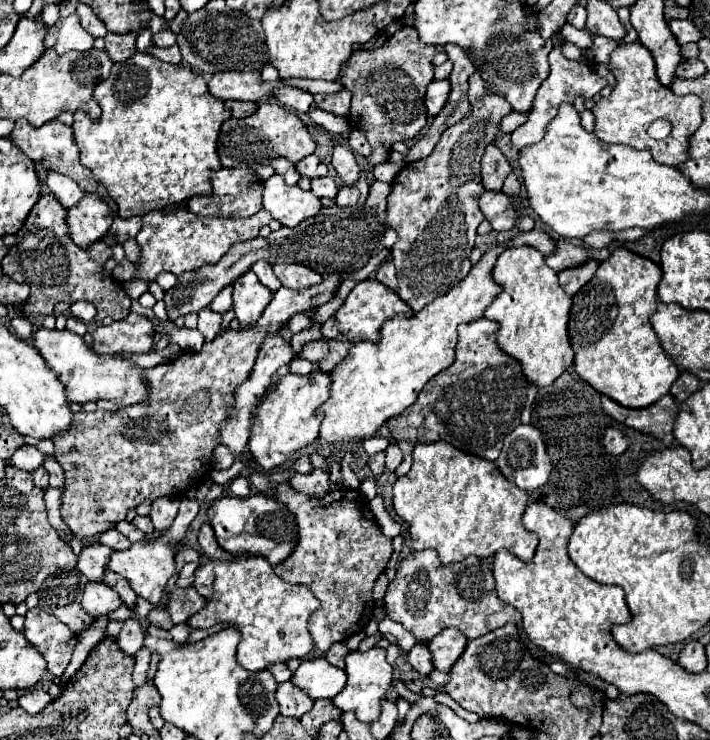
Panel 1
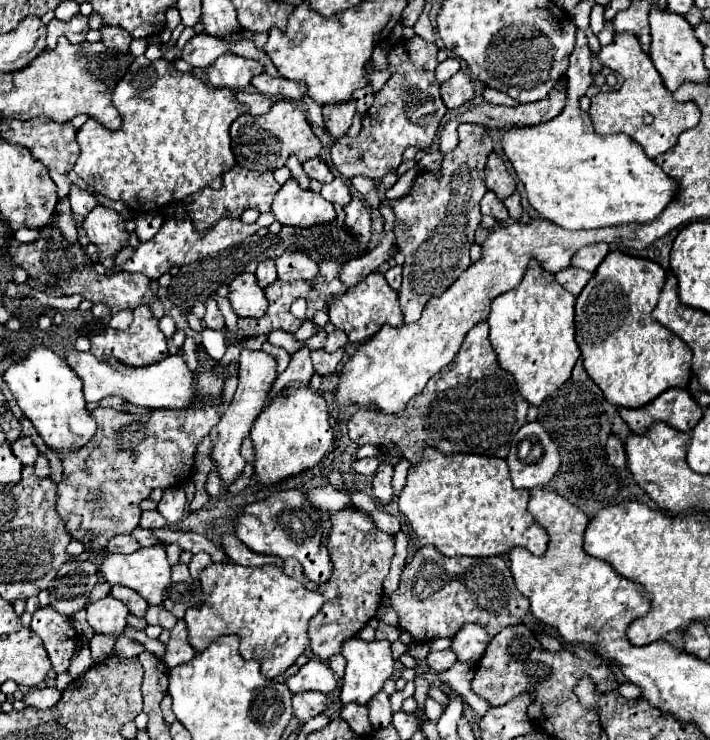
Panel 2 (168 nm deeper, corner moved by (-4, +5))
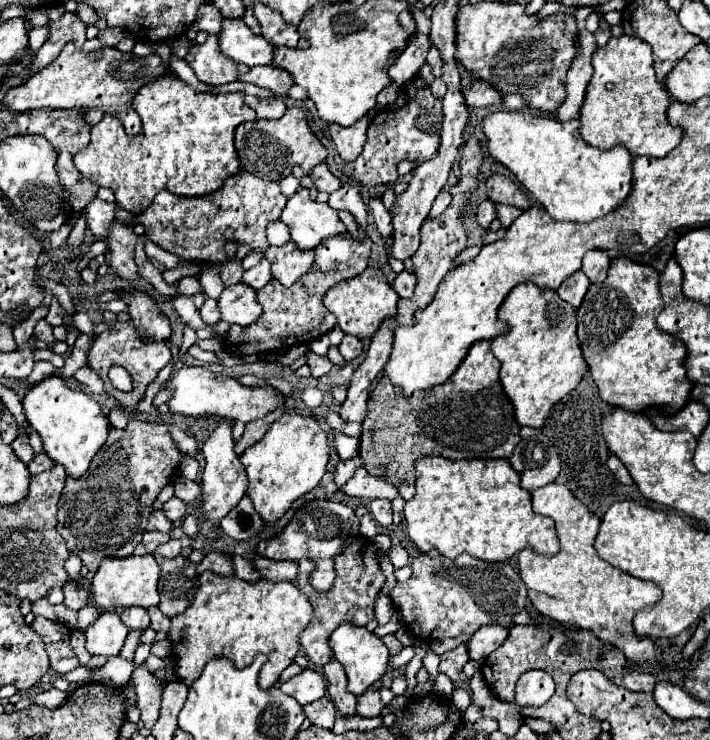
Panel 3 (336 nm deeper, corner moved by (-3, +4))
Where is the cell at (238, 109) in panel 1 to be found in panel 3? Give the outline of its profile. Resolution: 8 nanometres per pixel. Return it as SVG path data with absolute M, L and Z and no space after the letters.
M245 97L245 103L257 113L257 119L281 119L287 111L285 103L281 97L269 97L269 99L261 99L261 97Z

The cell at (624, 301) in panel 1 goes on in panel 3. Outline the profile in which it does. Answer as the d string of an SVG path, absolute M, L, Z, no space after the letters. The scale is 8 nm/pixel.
M627 257L611 261L609 275L603 283L589 287L581 307L577 309L577 335L583 357L589 365L591 377L599 387L599 395L611 407L623 407L631 413L643 413L657 409L665 415L673 415L691 397L693 383L685 375L685 353L687 349L677 337L659 331L655 319L663 311L663 301L659 293L659 273L653 267L633 263Z

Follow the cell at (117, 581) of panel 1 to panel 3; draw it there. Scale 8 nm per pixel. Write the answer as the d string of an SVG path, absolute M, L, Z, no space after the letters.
M127 607L127 611L121 611L121 619L129 629L143 631L149 627L149 615L143 607Z

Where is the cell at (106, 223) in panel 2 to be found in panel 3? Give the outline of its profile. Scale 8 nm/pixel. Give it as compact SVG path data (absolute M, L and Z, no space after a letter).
M113 223L111 225L111 235L107 237L109 249L111 249L111 267L113 271L127 281L137 281L139 279L139 269L135 265L135 245L137 245L137 235L131 227Z

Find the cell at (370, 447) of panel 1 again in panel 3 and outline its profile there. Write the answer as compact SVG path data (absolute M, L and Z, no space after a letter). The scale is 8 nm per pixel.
M353 457L353 459L347 459L347 461L339 461L339 465L337 465L335 473L333 473L333 481L335 481L335 485L339 489L353 477L355 467L361 467L361 459L359 457Z

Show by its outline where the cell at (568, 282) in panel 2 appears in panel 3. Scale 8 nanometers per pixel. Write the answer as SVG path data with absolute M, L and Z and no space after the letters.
M575 271L571 277L567 277L567 279L561 283L561 287L557 289L557 293L559 293L569 305L573 305L573 309L577 309L577 307L581 305L583 297L585 297L589 285L591 285L591 283L589 283L587 275L583 275L583 271Z

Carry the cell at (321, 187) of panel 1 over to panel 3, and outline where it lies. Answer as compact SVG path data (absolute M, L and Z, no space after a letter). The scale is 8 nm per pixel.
M343 185L339 191L333 191L329 195L329 201L327 201L335 211L349 211L355 221L367 229L367 205L363 203L361 199L361 193L357 187L351 187L351 185Z

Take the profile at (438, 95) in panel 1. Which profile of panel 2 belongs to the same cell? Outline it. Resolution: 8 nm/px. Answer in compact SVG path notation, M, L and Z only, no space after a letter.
M462 70L456 72L448 82L444 82L440 86L440 94L442 100L446 104L446 108L460 108L464 102L468 102L474 96L474 88L470 82L470 76L464 74Z

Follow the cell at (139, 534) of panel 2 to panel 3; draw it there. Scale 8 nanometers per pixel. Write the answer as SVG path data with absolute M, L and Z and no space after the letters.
M171 539L169 543L161 545L161 547L157 549L157 553L161 553L163 557L179 557L179 555L181 555L181 541Z

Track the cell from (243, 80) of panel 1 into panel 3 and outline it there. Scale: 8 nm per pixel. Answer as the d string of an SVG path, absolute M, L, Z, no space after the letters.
M209 35L205 43L193 43L185 61L189 67L193 67L199 81L211 83L211 85L225 85L231 81L237 81L239 75L243 75L249 67L243 63L235 63L233 59L225 57L219 49L219 37Z

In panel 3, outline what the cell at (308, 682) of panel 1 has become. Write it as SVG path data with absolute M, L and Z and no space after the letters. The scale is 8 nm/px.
M303 669L299 675L291 677L289 681L279 683L279 689L285 695L295 697L301 705L307 705L327 693L327 681L323 679L321 673L317 673L313 669Z

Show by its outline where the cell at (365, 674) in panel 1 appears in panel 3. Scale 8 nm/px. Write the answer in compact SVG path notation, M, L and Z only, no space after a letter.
M343 623L329 637L329 647L333 649L333 657L345 667L345 673L349 679L349 691L353 695L361 695L369 685L373 685L377 679L381 679L381 675L387 671L389 649L367 627L355 627L351 623Z

